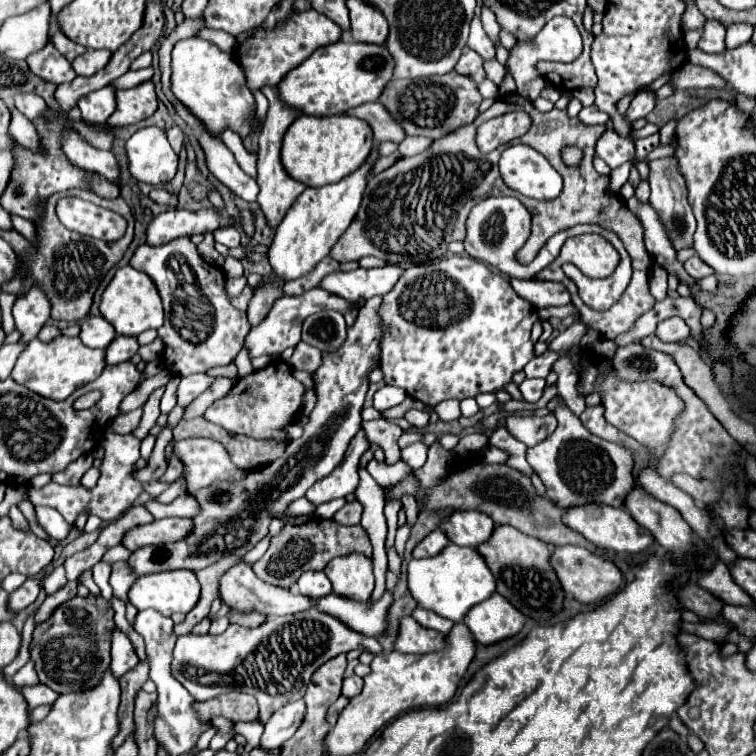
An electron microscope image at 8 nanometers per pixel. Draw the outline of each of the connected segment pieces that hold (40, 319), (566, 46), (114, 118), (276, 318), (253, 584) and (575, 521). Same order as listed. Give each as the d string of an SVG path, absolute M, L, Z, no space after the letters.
M32 286L26 296L18 298L12 308L16 328L22 332L22 340L32 340L40 328L50 320L50 300L46 298L42 286Z
M560 16L560 18L552 18L540 32L536 38L532 38L530 42L518 42L512 50L510 50L510 58L508 58L508 70L512 72L516 86L518 86L518 94L524 96L526 100L536 100L542 92L542 78L538 76L536 70L536 62L538 60L576 60L582 52L582 37L578 28L572 24L572 20Z
M152 80L138 84L136 88L118 90L116 92L116 110L108 118L108 124L114 128L136 124L148 116L152 116L158 108L158 98L154 92Z
M314 288L304 292L302 296L282 296L272 304L272 310L268 312L268 316L250 330L250 334L246 336L246 348L250 350L250 358L262 356L262 354L280 354L286 348L294 348L300 342L300 330L302 330L302 322L304 318L308 318L314 312L320 310L338 310L340 314L350 312L352 308L356 308L356 304L348 302L348 300L340 300L340 296L324 292L322 288Z
M244 562L236 564L234 568L230 568L222 578L220 578L220 598L226 602L226 606L230 610L236 612L260 612L264 616L282 616L282 614L296 614L302 610L312 608L312 602L302 596L296 594L292 590L286 588L276 588L270 584L264 584L250 566L246 566Z
M584 504L584 506L568 508L568 512L564 514L562 520L564 520L564 524L568 528L580 532L582 536L586 536L588 540L592 540L600 548L622 552L622 554L638 554L638 552L644 552L654 542L652 534L646 534L644 528L626 510L610 508L606 504Z

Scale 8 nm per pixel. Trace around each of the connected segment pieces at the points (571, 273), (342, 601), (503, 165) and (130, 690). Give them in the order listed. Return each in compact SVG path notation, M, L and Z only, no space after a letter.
M618 250L620 262L616 270L606 278L590 278L584 276L574 264L564 264L564 274L578 286L580 298L586 305L597 311L607 310L616 303L626 290L632 276L631 258L624 250Z
M386 590L380 600L368 598L364 604L348 600L346 596L336 596L334 592L322 598L312 598L318 612L336 616L350 630L360 632L370 638L380 638L388 630L388 608L392 604L392 592Z
M512 144L502 152L499 170L504 182L534 200L552 200L562 190L562 176L534 148Z
M148 658L138 662L132 670L128 670L122 678L120 678L120 688L122 688L122 702L120 702L120 710L118 710L118 718L120 718L120 732L118 736L112 740L112 748L118 748L120 744L124 744L124 740L128 738L128 734L134 732L134 720L132 720L132 710L134 710L134 696L136 692L142 688L142 684L148 680Z

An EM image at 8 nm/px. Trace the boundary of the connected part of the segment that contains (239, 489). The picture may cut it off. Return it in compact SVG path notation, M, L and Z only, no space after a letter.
M382 296L368 298L358 312L356 324L348 328L344 346L338 352L322 356L322 366L314 372L314 390L318 402L308 416L304 436L292 440L286 446L284 456L260 470L254 470L248 478L240 482L218 482L200 490L196 494L196 500L200 502L202 510L194 518L194 532L186 540L180 540L176 544L148 546L140 548L140 552L134 552L128 562L138 576L178 568L196 572L200 568L206 568L208 564L214 564L222 556L244 556L268 534L272 514L282 512L292 500L302 498L306 490L316 484L316 480L322 480L340 464L352 436L360 430L362 424L360 412L368 390L366 374L378 366L378 344L382 336L378 318L380 302Z

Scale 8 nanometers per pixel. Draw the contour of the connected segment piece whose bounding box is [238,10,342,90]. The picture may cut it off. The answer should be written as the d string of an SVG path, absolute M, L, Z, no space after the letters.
M306 10L290 16L284 24L276 24L274 30L258 30L252 38L238 44L238 62L246 72L248 88L258 90L264 84L280 82L292 68L300 66L316 48L334 44L342 38L342 28L328 20L328 16L318 14L316 10Z

